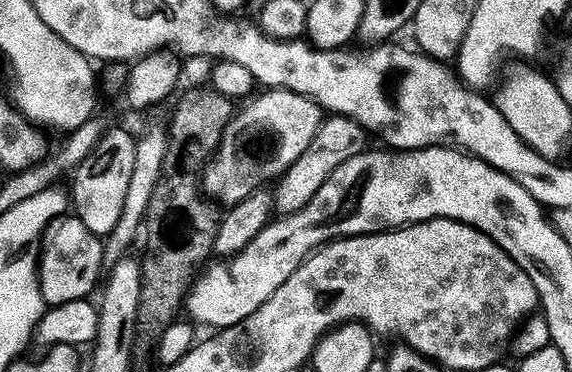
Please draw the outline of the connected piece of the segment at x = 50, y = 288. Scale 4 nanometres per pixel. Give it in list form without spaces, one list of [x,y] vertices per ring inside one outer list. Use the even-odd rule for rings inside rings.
[[[67,212],[60,218],[52,219],[42,233],[38,259],[38,282],[44,302],[56,306],[66,301],[89,299],[94,285],[96,290],[104,274],[103,245],[103,239],[84,228],[84,224],[73,213]]]

